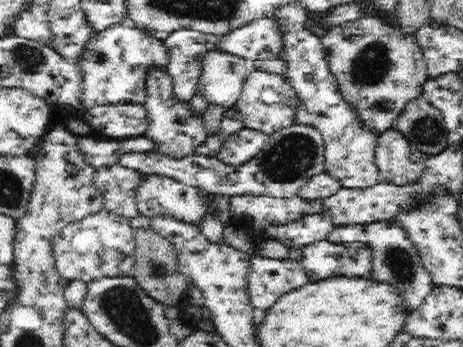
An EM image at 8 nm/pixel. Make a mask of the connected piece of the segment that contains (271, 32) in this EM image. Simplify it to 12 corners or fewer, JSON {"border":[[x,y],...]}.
{"border":[[274,16],[220,35],[213,48],[248,60],[283,49]]}

